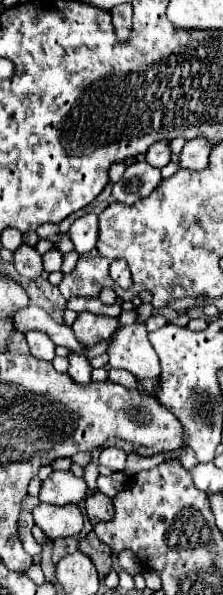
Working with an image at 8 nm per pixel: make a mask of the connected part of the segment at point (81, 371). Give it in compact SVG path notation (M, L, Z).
M69 355L69 375L75 383L89 383L91 381L91 365L81 355Z

